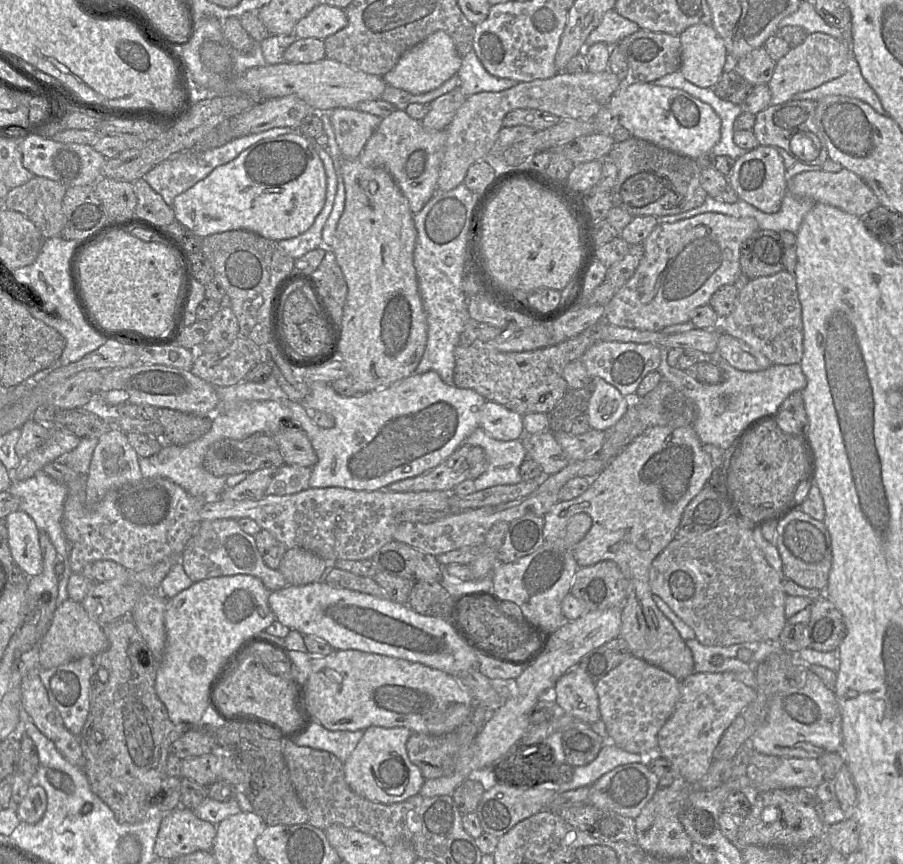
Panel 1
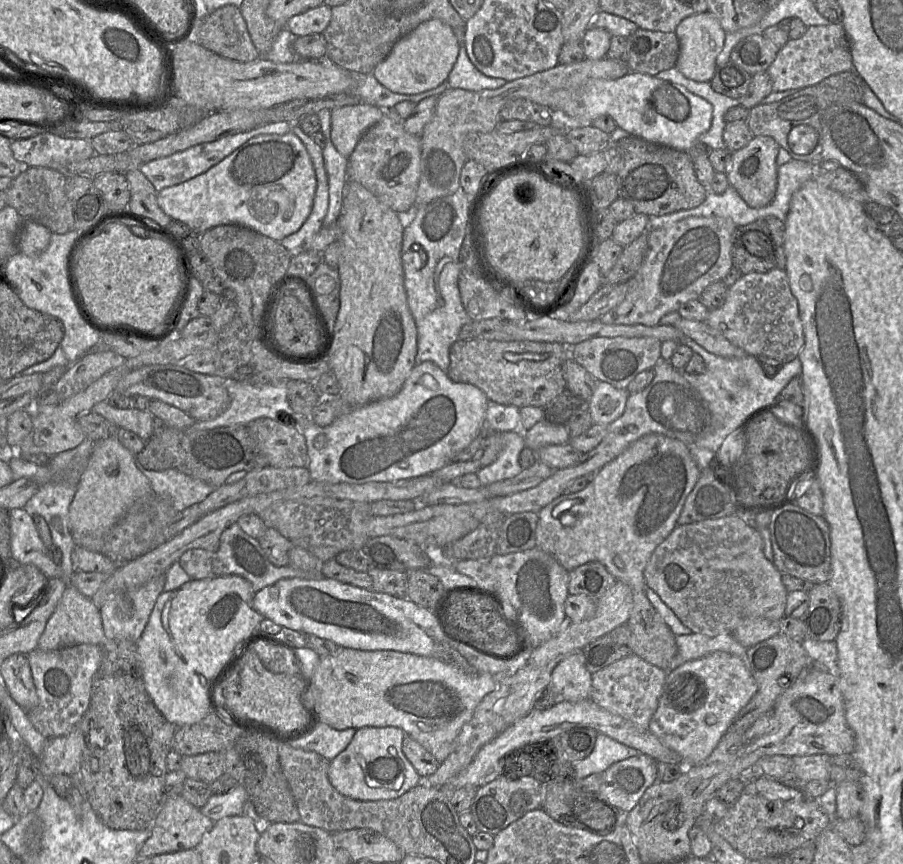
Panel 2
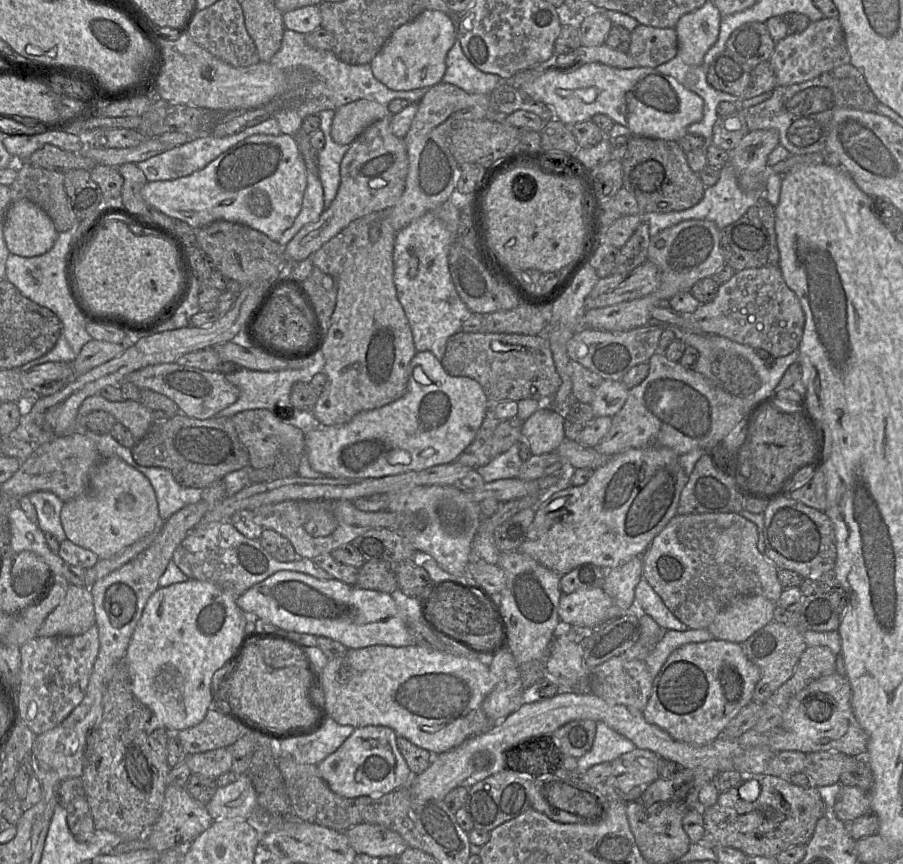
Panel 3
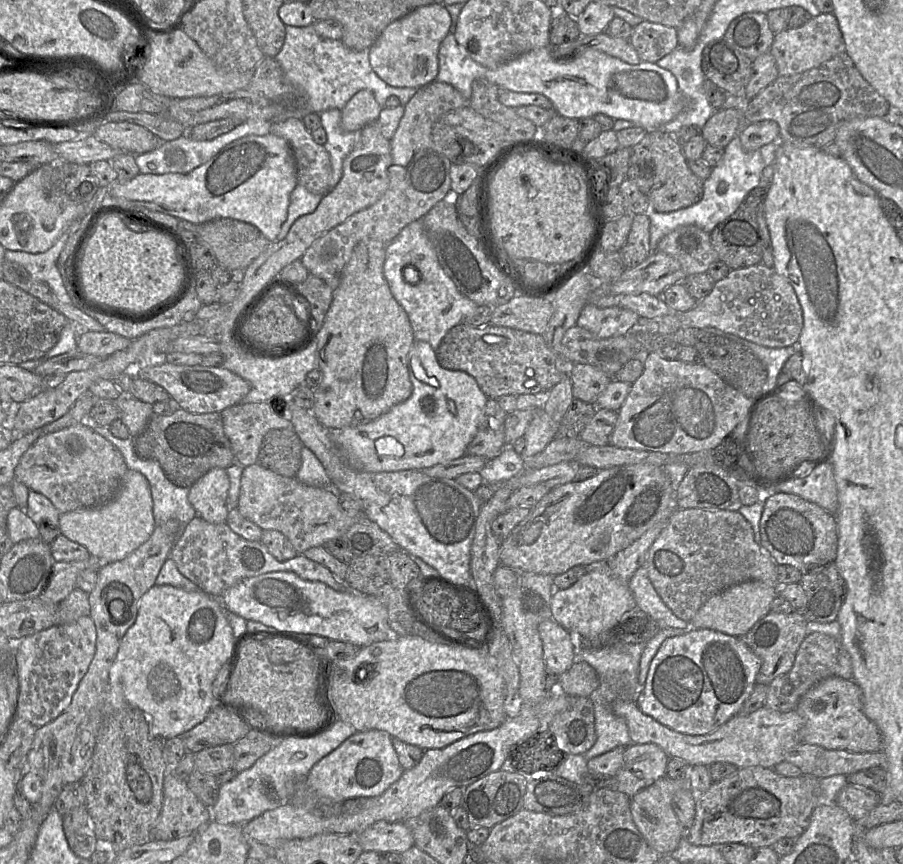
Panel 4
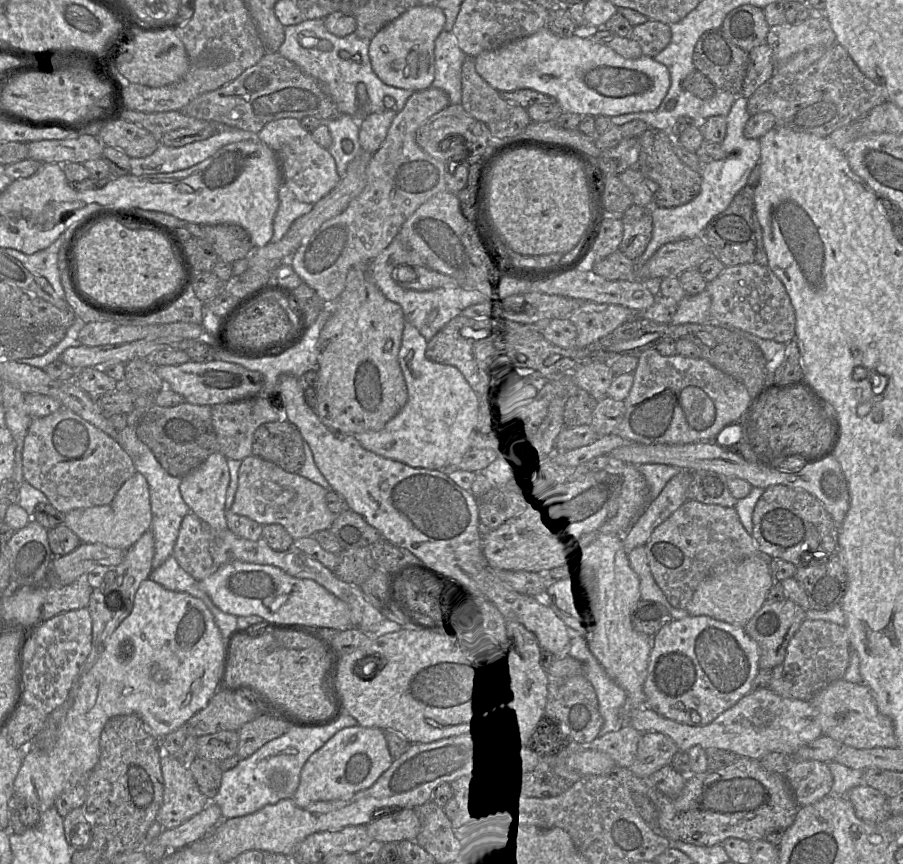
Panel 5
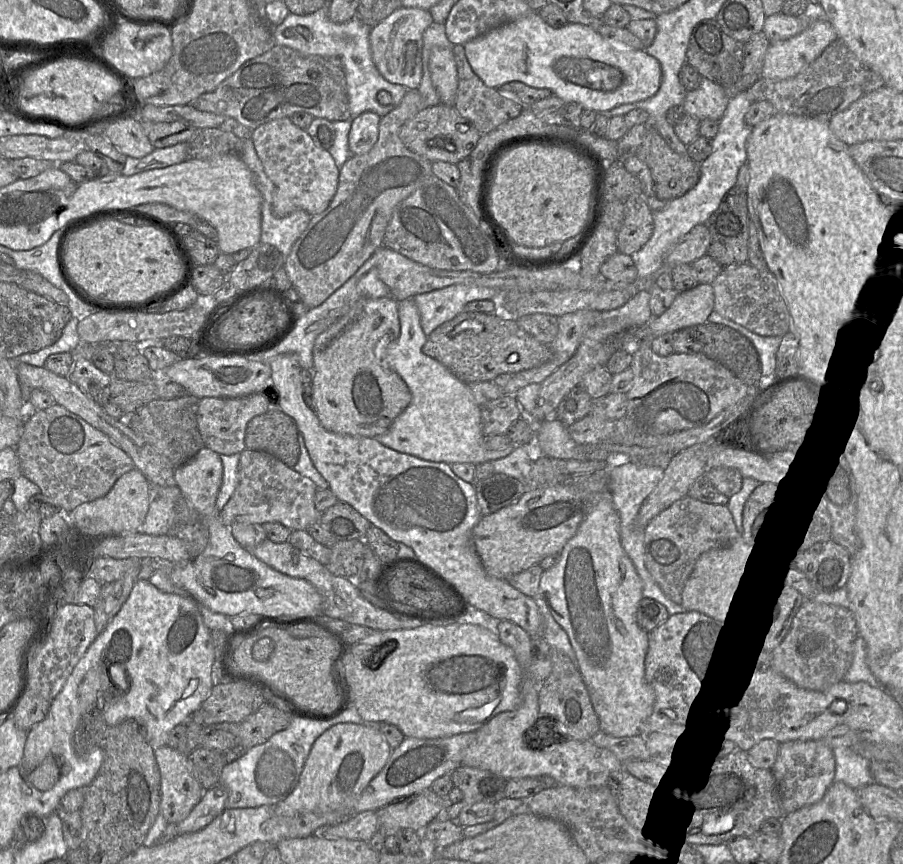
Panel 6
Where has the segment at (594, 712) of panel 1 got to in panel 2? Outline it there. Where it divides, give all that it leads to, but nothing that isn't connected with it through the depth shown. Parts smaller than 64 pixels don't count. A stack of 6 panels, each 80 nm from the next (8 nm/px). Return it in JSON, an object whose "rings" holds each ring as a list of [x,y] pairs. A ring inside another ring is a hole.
{"rings":[[[580,652],[570,654],[554,668],[551,686],[559,701],[578,702],[591,698],[591,674]]]}

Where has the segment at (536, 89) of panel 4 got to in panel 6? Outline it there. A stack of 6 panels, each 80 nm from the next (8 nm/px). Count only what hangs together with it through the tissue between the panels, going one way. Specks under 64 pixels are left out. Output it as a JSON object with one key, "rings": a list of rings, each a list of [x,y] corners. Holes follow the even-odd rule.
{"rings":[[[538,11],[530,13],[494,28],[464,45],[466,57],[478,77],[488,87],[500,89],[512,81],[530,87],[545,88],[565,103],[578,103],[583,109],[608,114],[622,104],[639,103],[654,96],[662,80],[661,65],[645,50],[636,50],[603,37],[595,26],[568,22],[562,27],[548,25]]]}

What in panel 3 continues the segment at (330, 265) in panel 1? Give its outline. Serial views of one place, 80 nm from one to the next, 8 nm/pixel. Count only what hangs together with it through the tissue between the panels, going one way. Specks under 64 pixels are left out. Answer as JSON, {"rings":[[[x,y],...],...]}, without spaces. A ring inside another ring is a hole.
{"rings":[[[314,267],[310,276],[305,281],[302,282],[304,288],[310,295],[316,307],[322,327],[324,328],[325,331],[327,331],[331,324],[331,316],[335,310],[337,302],[337,279],[329,274],[324,273],[320,269]]]}

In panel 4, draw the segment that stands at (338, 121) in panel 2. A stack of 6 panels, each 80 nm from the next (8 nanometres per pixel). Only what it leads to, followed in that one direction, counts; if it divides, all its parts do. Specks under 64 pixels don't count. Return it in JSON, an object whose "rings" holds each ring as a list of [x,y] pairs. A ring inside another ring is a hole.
{"rings":[[[360,90],[341,110],[341,126],[347,132],[360,131],[376,122],[382,109],[371,92]]]}

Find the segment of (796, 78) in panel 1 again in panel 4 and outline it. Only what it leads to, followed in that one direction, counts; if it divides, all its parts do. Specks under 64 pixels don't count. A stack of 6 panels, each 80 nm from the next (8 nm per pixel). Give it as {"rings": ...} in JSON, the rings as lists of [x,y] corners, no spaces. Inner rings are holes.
{"rings":[[[819,14],[798,28],[787,28],[774,35],[770,48],[779,76],[803,73],[845,52],[845,43],[834,14]]]}

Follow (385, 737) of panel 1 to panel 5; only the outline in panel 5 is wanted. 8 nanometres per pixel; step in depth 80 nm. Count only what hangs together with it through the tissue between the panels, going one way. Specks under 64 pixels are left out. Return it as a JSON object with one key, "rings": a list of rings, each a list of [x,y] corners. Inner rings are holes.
{"rings":[[[360,725],[343,728],[308,758],[301,770],[300,782],[292,800],[297,806],[305,807],[317,801],[349,799],[358,791],[372,786],[393,760],[380,728]]]}

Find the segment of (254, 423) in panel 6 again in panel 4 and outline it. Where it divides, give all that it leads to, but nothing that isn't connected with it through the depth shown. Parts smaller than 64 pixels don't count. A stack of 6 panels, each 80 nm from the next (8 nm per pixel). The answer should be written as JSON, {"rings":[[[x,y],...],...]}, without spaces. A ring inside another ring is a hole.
{"rings":[[[271,429],[263,437],[258,463],[282,476],[296,477],[303,463],[303,446],[294,429]]]}

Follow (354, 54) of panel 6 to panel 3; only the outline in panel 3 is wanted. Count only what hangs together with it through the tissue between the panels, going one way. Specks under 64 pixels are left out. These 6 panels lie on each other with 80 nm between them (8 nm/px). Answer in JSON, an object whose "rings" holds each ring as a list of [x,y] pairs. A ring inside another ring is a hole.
{"rings":[[[286,29],[283,33],[281,48],[270,61],[276,67],[287,70],[308,68],[315,74],[315,80],[307,88],[295,88],[299,93],[301,104],[277,112],[273,118],[277,121],[283,134],[295,136],[301,129],[303,120],[309,115],[318,115],[324,110],[337,110],[343,105],[359,99],[376,101],[387,107],[393,99],[405,99],[409,103],[418,103],[430,87],[406,91],[388,88],[373,75],[371,65],[348,64],[340,60],[332,50],[320,50],[310,47],[305,41],[305,34]]]}

